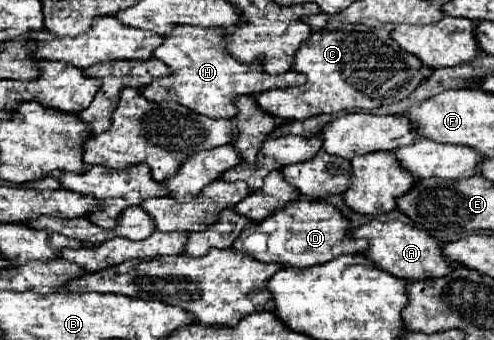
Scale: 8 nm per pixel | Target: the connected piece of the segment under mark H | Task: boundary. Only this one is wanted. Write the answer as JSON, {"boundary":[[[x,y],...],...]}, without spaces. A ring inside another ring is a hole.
{"boundary":[[[192,25],[174,27],[174,33],[168,35],[164,43],[154,51],[154,57],[172,67],[174,75],[156,79],[152,85],[140,89],[142,95],[148,101],[156,103],[176,101],[200,115],[232,119],[238,111],[234,107],[234,99],[240,95],[256,95],[278,87],[298,87],[306,83],[306,77],[296,71],[288,71],[284,75],[270,75],[262,69],[260,61],[252,61],[246,65],[238,59],[232,59],[232,55],[224,47],[226,37],[222,35],[224,29],[202,29]]]}

